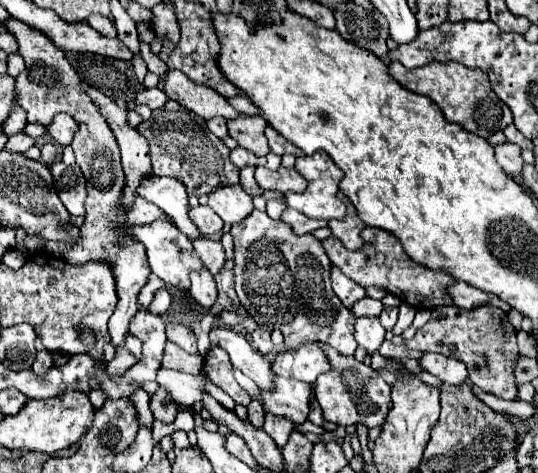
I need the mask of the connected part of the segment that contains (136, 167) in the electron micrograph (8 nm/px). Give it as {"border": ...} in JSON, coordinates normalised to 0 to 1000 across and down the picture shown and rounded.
{"border":[[[154,175],[154,184],[165,197],[165,205],[180,218],[188,239],[199,247],[199,260],[217,290],[217,302],[225,315],[229,362],[232,362],[232,404],[225,412],[225,438],[232,438],[232,446],[240,446],[240,438],[251,425],[262,378],[270,378],[270,370],[284,366],[273,298],[255,273],[247,273],[240,264],[236,230],[221,230],[206,205],[184,197],[180,188],[165,184],[162,175]]]}

